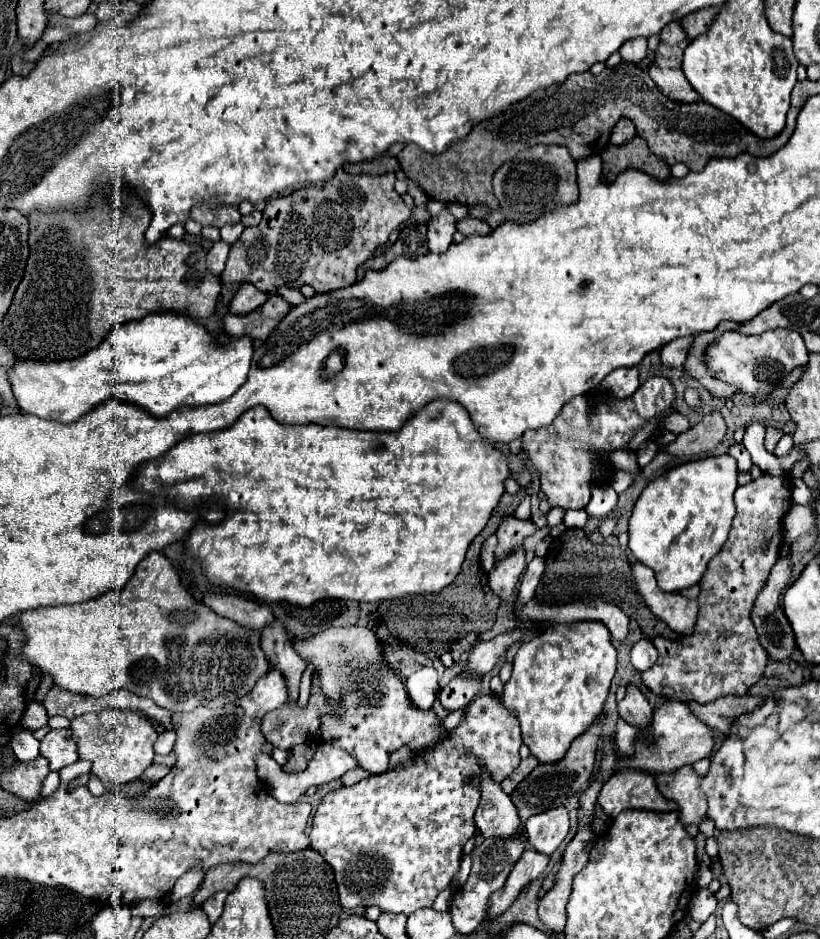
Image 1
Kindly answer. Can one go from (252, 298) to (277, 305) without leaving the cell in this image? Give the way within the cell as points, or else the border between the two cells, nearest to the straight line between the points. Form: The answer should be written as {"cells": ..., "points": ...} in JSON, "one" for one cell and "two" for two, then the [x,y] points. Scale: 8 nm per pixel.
{"cells":"two","points":[[230,313],[236,315],[250,314],[251,312],[253,312],[253,310],[257,310],[257,308],[260,308],[267,301],[269,295]]}

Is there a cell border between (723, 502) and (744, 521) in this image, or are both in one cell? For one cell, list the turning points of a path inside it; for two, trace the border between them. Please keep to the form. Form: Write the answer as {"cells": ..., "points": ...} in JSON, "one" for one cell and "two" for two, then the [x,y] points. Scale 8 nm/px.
{"cells":"two","points":[[698,584],[699,580],[705,575],[709,562],[727,543],[729,532],[736,516],[734,495],[738,486]]}

